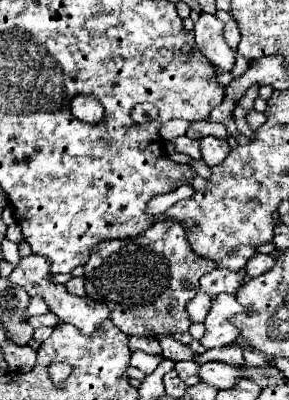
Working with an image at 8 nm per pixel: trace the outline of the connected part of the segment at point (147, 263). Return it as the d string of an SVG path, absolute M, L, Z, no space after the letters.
M158 220L146 234L140 234L130 240L108 240L100 242L92 248L92 256L88 264L84 266L86 274L86 292L90 298L108 304L112 316L110 320L128 336L174 336L176 332L188 332L192 322L186 314L186 302L198 294L198 280L216 270L216 262L210 262L210 258L198 258L194 250L190 250L186 230L180 222L170 220Z

